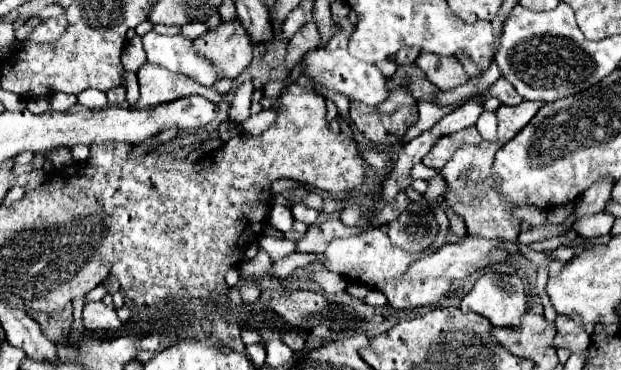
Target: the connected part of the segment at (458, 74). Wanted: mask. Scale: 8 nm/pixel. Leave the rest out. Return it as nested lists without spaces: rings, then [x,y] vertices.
[[[421,52],[415,64],[425,72],[427,80],[435,84],[439,90],[451,90],[469,80],[461,62],[453,56],[437,56],[437,54]]]

